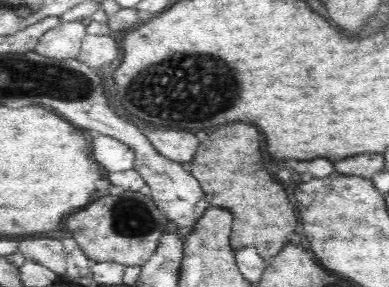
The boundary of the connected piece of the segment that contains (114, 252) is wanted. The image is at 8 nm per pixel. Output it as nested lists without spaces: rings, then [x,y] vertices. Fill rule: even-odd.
[[[146,190],[123,191],[119,196],[98,198],[95,203],[85,206],[85,209],[69,215],[65,225],[81,251],[96,263],[113,261],[125,266],[142,266],[157,249],[166,219],[167,216]]]

